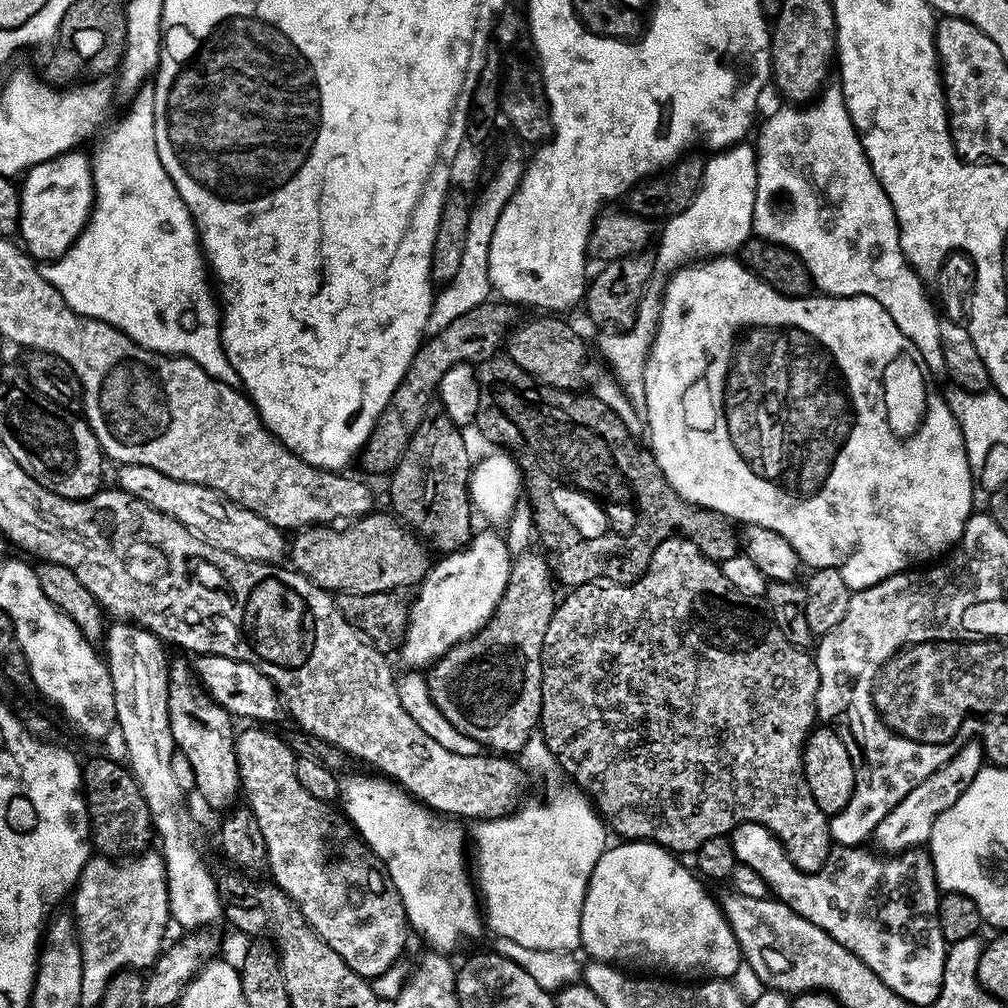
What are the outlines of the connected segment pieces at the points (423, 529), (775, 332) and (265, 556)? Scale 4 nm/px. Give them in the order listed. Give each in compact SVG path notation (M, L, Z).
M438 402L426 406L426 414L422 414L422 422L418 422L418 430L410 438L398 466L390 473L392 485L388 488L388 496L392 499L391 511L411 531L420 537L429 549L437 550L440 554L459 552L467 547L474 535L472 516L474 509L472 497L468 495L468 480L472 476L474 456L468 453L468 444L464 441L461 425L456 424L444 412L444 407Z
M728 254L717 255L680 267L669 277L665 286L660 320L645 364L646 436L652 439L650 451L666 482L670 482L682 499L689 500L697 508L720 512L741 525L766 526L782 534L782 538L794 546L801 561L807 567L809 564L809 569L833 568L842 574L842 578L846 578L846 586L853 590L869 588L895 572L943 557L960 543L968 517L974 512L974 473L968 465L958 422L941 393L939 396L936 392L928 392L917 402L920 417L916 420L916 429L904 436L908 428L908 400L904 397L904 391L918 387L924 376L926 369L922 354L918 354L914 342L898 330L894 318L886 314L886 306L882 306L882 302L874 302L874 298L869 296L783 296L759 280L739 259Z
M125 464L118 469L119 489L154 506L160 513L174 518L209 544L226 550L246 561L258 561L260 564L281 563L288 554L288 540L285 533L262 518L250 508L241 506L226 498L212 487L198 483L186 483L170 478L153 467L141 464Z

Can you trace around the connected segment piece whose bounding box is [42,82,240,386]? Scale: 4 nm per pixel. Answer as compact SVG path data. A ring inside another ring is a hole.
M148 82L141 84L129 104L132 105L128 113L105 134L100 149L91 153L92 185L96 194L87 226L70 250L66 250L64 256L45 263L42 271L58 294L62 294L66 306L73 308L79 316L106 322L151 352L190 358L214 379L239 385L238 374L234 366L230 366L220 341L222 308L210 283L210 272L206 267L200 237L196 234L196 224L170 174L166 174L162 158L158 158L154 138L153 85Z

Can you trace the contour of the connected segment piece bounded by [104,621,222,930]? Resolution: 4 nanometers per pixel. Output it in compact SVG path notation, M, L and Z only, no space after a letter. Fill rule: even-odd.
M115 621L105 633L104 656L112 678L114 702L116 704L116 723L118 736L124 739L124 748L128 751L127 767L136 777L136 784L144 796L152 815L152 827L155 835L160 836L159 847L164 858L164 871L168 873L168 911L171 919L176 920L184 930L204 930L222 916L222 897L217 877L212 877L200 848L196 845L196 828L192 825L192 816L184 805L186 793L174 782L174 773L170 771L170 758L174 751L169 722L169 656L166 646L154 633L127 621Z

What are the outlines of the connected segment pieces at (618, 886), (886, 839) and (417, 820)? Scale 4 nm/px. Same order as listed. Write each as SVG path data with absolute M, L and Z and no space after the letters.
M647 839L616 843L604 849L598 866L594 866L594 874L588 879L586 898L582 902L580 948L601 964L627 966L632 970L645 968L648 974L663 974L688 982L731 978L742 963L740 943L734 930L730 930L717 897L704 889L705 881L689 865L688 869L679 864L676 861L679 859L659 843L648 844Z
M979 739L970 740L964 744L962 750L958 750L958 754L950 758L950 762L938 766L938 770L930 774L930 778L918 782L914 790L904 793L902 802L898 802L898 806L894 806L894 810L890 810L890 814L886 814L882 822L878 822L874 833L874 841L876 840L877 844L875 847L881 853L895 854L916 850L927 845L938 814L950 810L950 806L954 806L954 802L962 798L970 782L974 782L974 778L980 773L980 769L985 767L985 764L984 745Z
M374 774L345 775L341 781L341 809L357 835L380 860L381 865L403 900L409 927L430 944L433 951L450 954L464 938L484 934L486 924L478 905L475 883L466 870L464 830L452 820L443 820L432 809L411 797L398 784Z

